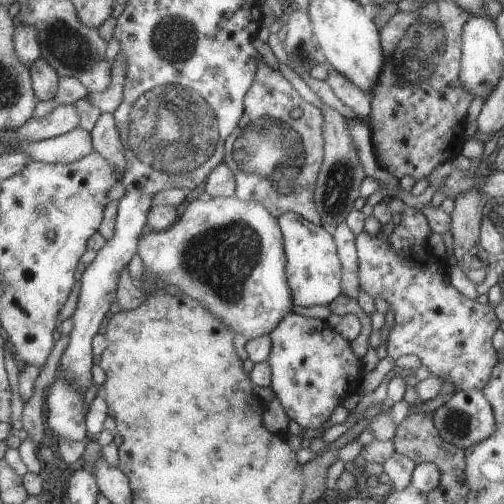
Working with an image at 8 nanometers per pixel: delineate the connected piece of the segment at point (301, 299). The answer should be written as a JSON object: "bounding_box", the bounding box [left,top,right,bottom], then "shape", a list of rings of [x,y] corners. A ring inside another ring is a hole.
{"bounding_box":[276,212,343,307],"shape":[[[291,212],[281,214],[276,222],[283,238],[286,257],[284,272],[293,303],[300,307],[329,305],[343,291],[340,286],[342,269],[331,231]]]}

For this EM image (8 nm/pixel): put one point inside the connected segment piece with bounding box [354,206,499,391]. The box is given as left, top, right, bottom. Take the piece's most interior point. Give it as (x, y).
(451, 335)

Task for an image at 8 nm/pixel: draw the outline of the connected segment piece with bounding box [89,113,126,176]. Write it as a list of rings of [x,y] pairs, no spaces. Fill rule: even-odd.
[[[101,113],[89,134],[93,151],[110,163],[122,176],[126,166],[126,157],[124,156],[124,147],[114,126],[112,114]]]

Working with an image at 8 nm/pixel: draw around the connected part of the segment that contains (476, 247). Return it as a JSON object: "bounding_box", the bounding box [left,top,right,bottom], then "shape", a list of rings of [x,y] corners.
{"bounding_box":[450,190,488,286],"shape":[[[471,190],[453,199],[453,212],[450,214],[450,232],[453,235],[453,252],[456,264],[474,286],[485,279],[488,272],[488,253],[481,247],[478,233],[482,209],[486,197]]]}

